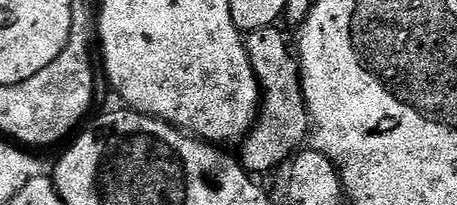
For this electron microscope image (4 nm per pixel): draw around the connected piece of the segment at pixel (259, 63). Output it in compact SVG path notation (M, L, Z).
M273 26L247 33L248 57L257 82L260 83L262 103L258 123L239 145L238 159L250 174L268 172L280 163L291 161L301 151L300 144L309 139L312 118L304 100L304 88L300 85L300 62L295 51L288 49L288 40Z

